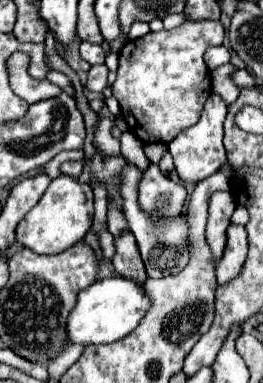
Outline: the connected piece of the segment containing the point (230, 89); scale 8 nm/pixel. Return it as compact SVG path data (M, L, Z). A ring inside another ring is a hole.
M229 62L229 64L223 64L223 66L217 66L211 76L213 76L213 92L223 96L223 100L227 104L231 104L237 96L239 96L239 88L233 84L231 80L231 74L235 72L237 68Z

